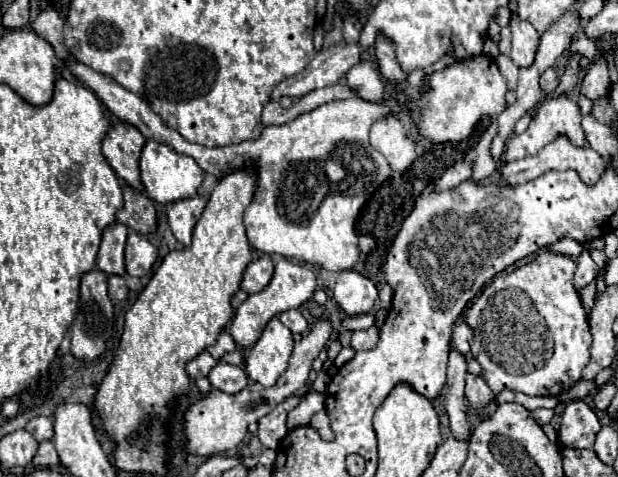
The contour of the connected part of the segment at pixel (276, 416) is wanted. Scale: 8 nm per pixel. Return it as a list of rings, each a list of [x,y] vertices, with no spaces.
[[[305,394],[301,396],[291,396],[287,398],[285,402],[281,402],[273,412],[269,412],[267,416],[263,416],[259,420],[259,440],[263,442],[265,448],[277,448],[281,444],[281,440],[287,436],[287,426],[285,426],[285,420],[287,420],[287,414],[301,402]]]

